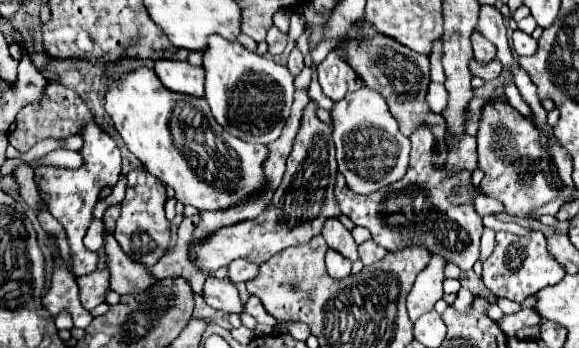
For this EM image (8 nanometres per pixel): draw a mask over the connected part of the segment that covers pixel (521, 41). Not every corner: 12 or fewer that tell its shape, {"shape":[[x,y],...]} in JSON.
{"shape":[[517,29],[513,31],[513,49],[517,55],[531,55],[537,41]]}

